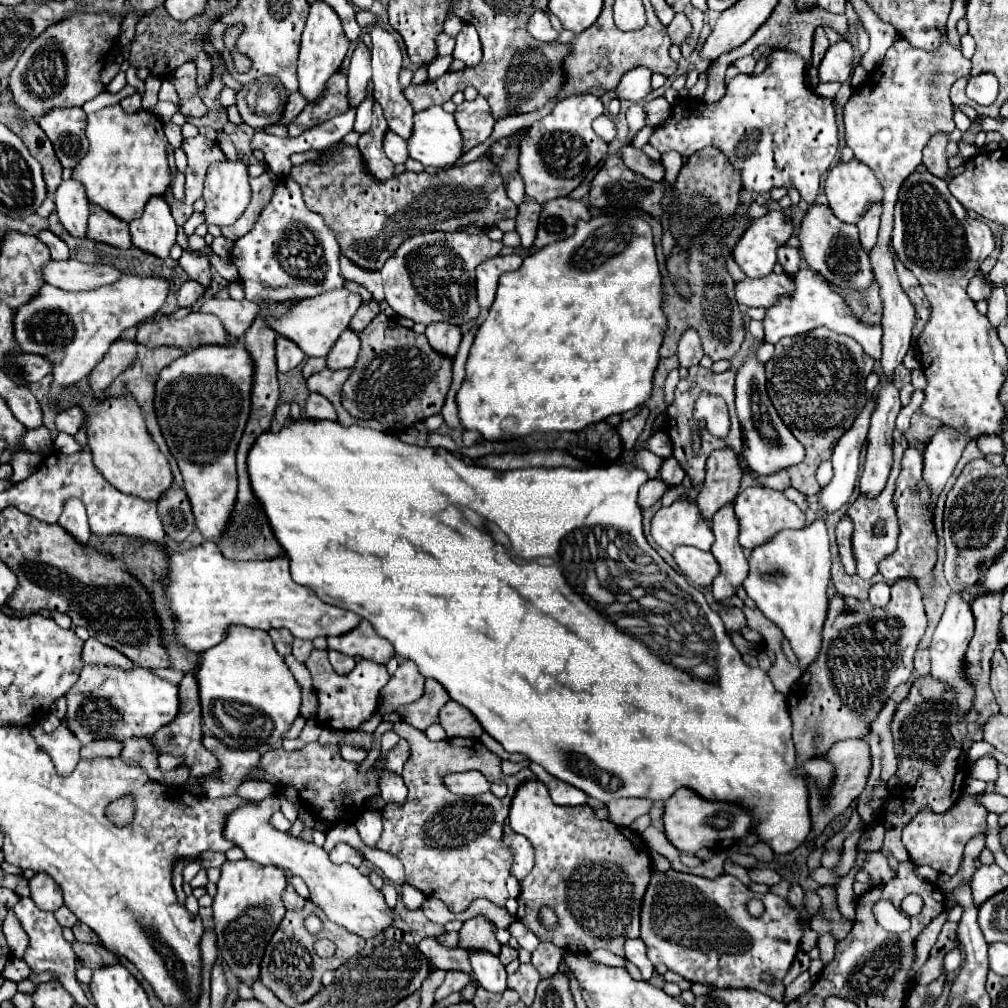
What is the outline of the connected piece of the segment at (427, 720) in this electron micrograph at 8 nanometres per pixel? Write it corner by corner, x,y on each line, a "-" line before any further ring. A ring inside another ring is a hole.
427,679
425,681
425,693
423,693
423,697
417,699
415,703
399,707
399,713
401,713
403,721
407,721
413,727
425,731
431,723
437,723
439,709
447,701
449,701
449,695
443,689
443,685
437,683
435,679

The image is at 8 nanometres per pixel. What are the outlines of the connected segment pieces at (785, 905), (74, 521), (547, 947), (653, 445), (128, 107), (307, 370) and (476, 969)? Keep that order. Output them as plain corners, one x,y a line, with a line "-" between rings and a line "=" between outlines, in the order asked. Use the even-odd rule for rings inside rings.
675,869
669,871
651,871
651,881
647,893
643,895
641,905
641,941
647,947
647,957
653,965
667,965
669,971
679,973
691,983
715,983
715,987
747,987
761,993
767,993
775,999
783,999
785,987
783,977
797,953
801,939
799,915
793,911
791,903
773,895
773,893
755,893
743,885
733,875
721,875
717,879
703,879
-
761,899
765,913
755,919
747,913
747,901
-
769,973
773,983
765,983
763,975
=
69,499
65,503
65,509
63,509
57,525
61,525
79,545
87,545
87,541
91,537
91,531
89,531
85,507
79,499
=
539,943
539,947
533,951
531,965
541,973
541,977
551,977
555,969
559,969
559,959
563,957
563,953
563,949
551,943
=
657,431
655,435
651,435
647,441
645,441
645,449
657,453
657,455
665,455
665,453
671,453
671,439
665,431
=
135,93
135,95
129,95
121,101
121,107
127,111
127,113
135,113
135,111
141,111
141,95
=
307,359
305,365
303,365
303,377
311,377
313,373
319,373
323,367
325,367
325,359
=
467,949
467,953
471,957
473,975
483,989
499,993
507,987
507,981
505,981
507,973
497,955
483,953
483,951
471,951
471,949

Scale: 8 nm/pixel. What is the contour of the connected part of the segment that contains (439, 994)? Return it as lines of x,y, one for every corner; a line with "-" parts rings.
447,971
445,981
439,985
439,989
435,991
435,1001
441,1001
443,997
447,997
453,991
461,991
465,985
471,983
471,977
467,977
467,973
459,973
459,971

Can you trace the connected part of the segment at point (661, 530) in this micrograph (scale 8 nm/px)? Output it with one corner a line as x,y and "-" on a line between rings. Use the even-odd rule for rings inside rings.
675,501
669,507
661,507
651,521
651,537
659,547
673,553
679,545
693,545
707,551
713,543
713,531
703,521
695,503

